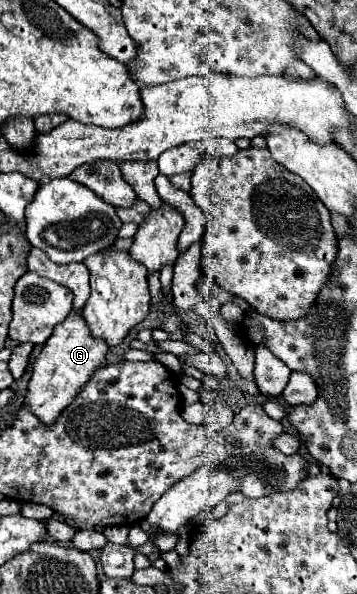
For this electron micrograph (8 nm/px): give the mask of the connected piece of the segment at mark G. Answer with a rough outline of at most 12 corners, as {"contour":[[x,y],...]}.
{"contour":[[68,314],[44,344],[26,408],[46,426],[106,364],[106,342]]}

